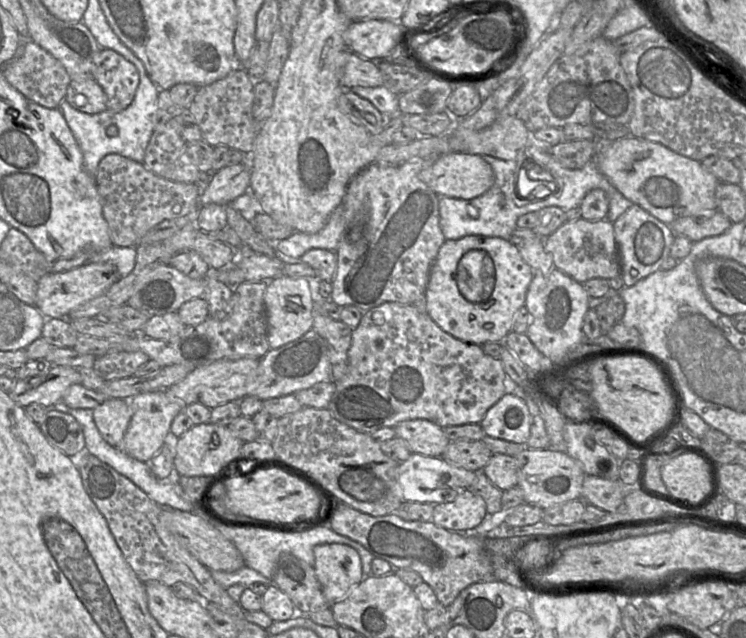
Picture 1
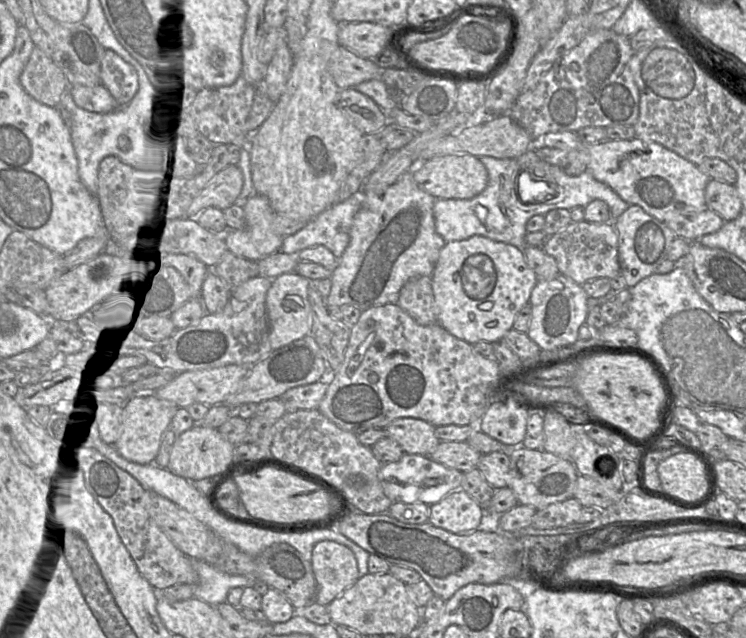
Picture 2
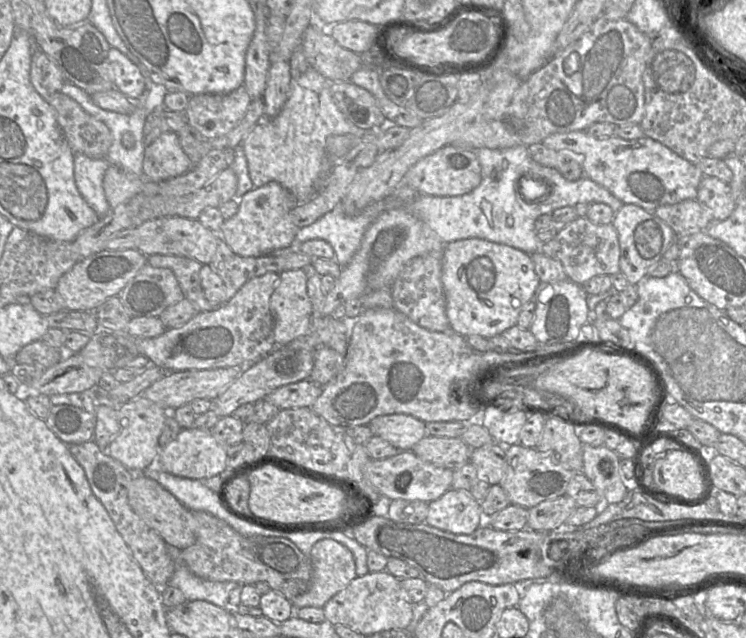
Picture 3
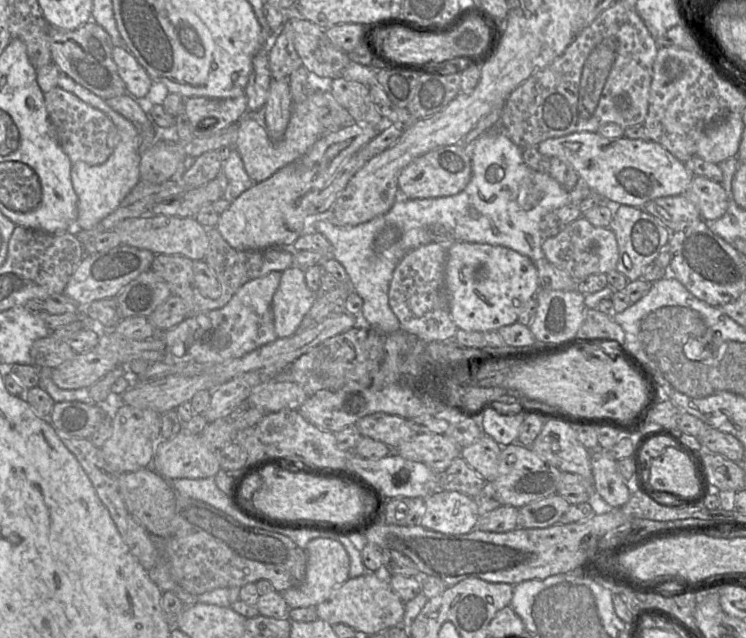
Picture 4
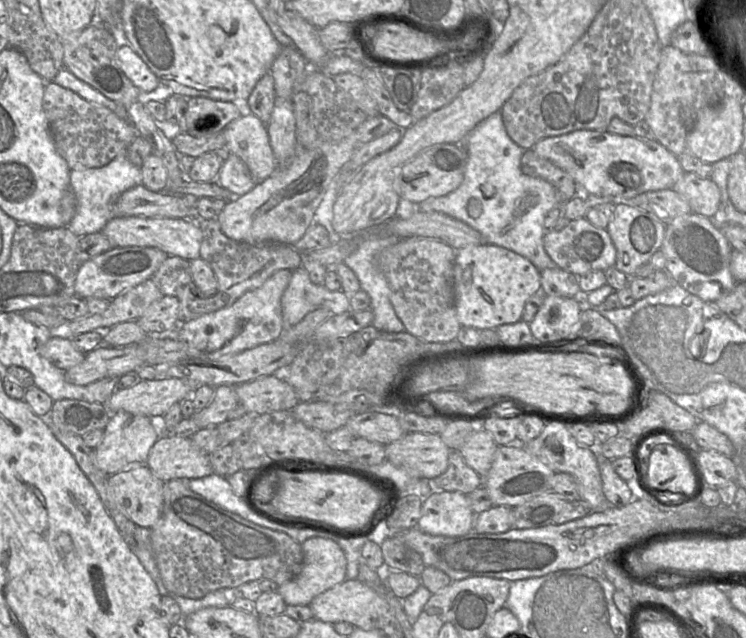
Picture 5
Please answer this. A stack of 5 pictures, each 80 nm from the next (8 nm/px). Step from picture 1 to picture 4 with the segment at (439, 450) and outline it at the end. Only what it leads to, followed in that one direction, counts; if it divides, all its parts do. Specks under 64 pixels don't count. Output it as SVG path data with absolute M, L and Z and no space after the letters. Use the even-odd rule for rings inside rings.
M383 412L367 415L355 425L363 437L383 442L391 449L396 449L417 434L411 428L409 420Z

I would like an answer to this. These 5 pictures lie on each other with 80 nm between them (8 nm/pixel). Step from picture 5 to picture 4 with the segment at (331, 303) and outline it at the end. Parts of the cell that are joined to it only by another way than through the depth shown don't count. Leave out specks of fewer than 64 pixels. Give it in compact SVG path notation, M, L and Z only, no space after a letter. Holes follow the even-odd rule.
M291 266L282 272L280 284L273 295L272 310L277 338L296 333L317 295L307 286L304 269Z

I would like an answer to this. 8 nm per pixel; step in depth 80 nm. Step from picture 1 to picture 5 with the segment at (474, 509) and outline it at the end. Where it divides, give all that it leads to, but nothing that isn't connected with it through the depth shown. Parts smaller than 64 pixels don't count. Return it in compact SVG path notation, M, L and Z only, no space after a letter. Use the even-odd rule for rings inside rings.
M434 490L423 501L417 527L430 535L457 537L474 528L474 518L467 495L459 491Z

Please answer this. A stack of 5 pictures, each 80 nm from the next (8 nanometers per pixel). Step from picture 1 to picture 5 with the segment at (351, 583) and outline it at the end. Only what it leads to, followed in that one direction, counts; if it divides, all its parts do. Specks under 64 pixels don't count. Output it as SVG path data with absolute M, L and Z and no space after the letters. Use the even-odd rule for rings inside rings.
M312 537L303 542L301 547L304 560L300 572L277 589L286 605L309 605L316 596L346 579L347 559L338 543L323 537Z

